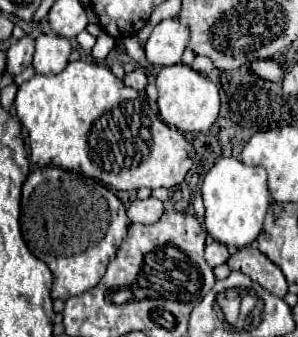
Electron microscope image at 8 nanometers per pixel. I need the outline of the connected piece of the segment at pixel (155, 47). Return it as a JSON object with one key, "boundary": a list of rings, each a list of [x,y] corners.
{"boundary":[[[165,19],[153,27],[147,43],[145,55],[153,65],[175,65],[181,61],[183,51],[187,49],[189,29],[179,19]]]}

